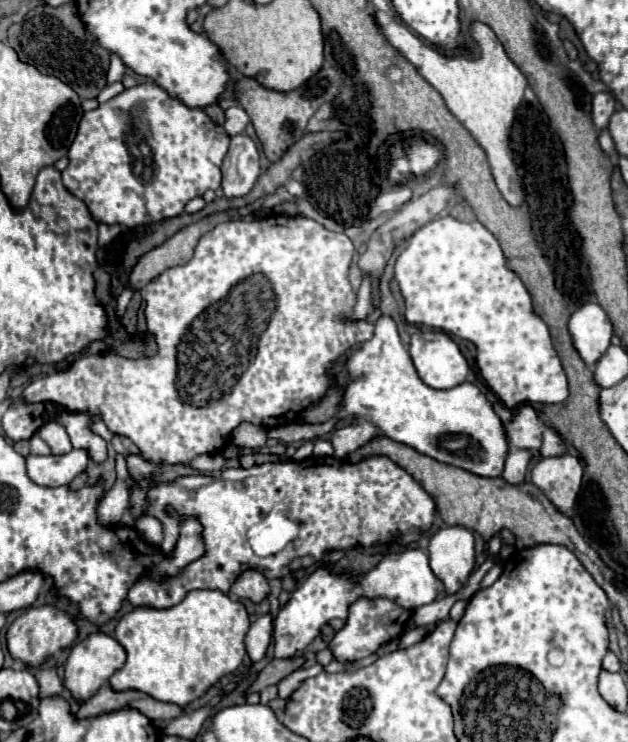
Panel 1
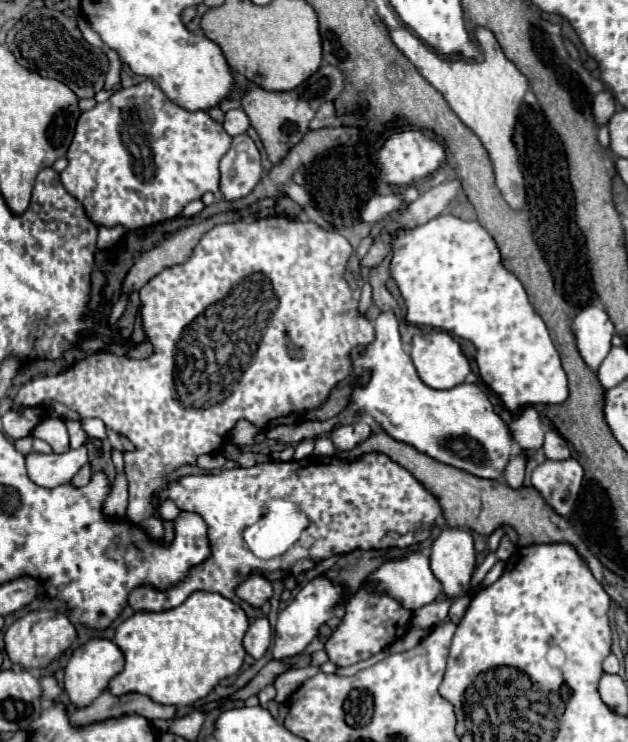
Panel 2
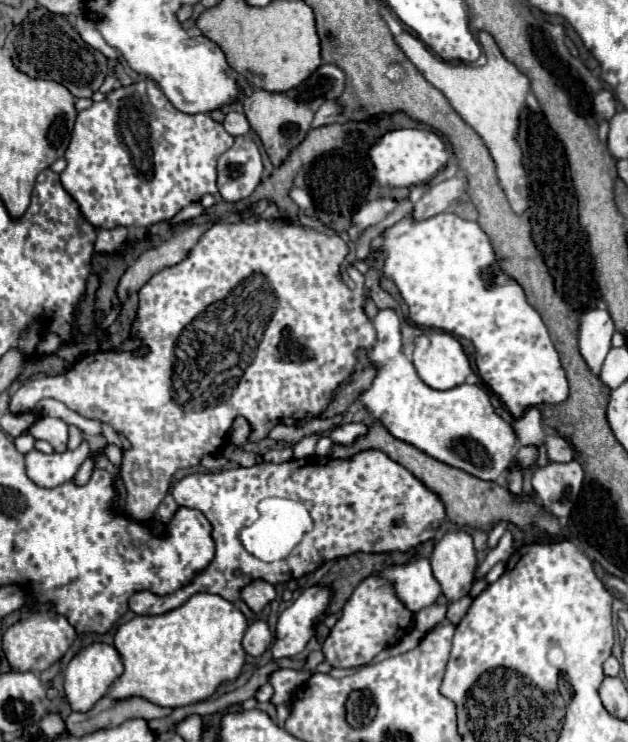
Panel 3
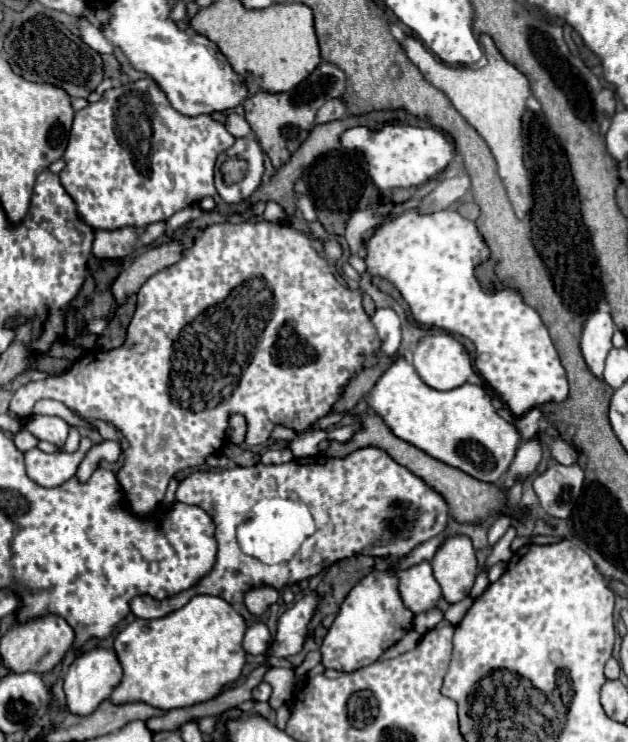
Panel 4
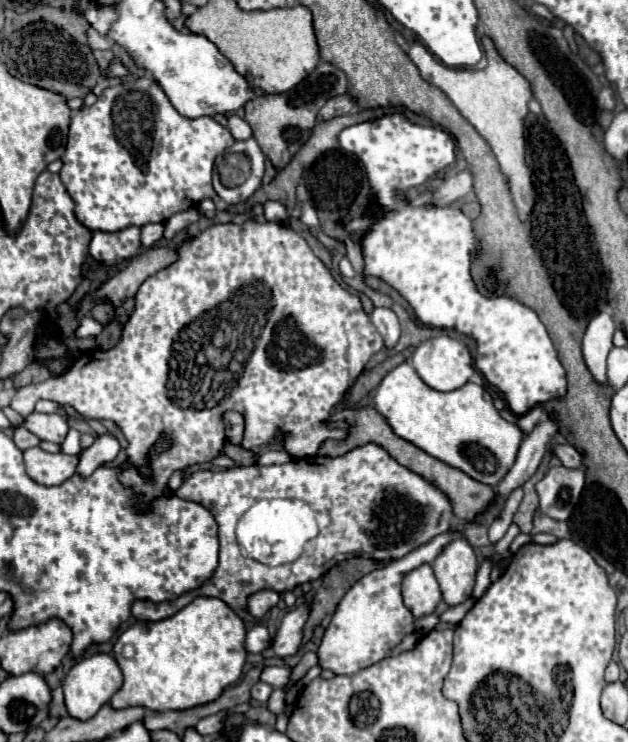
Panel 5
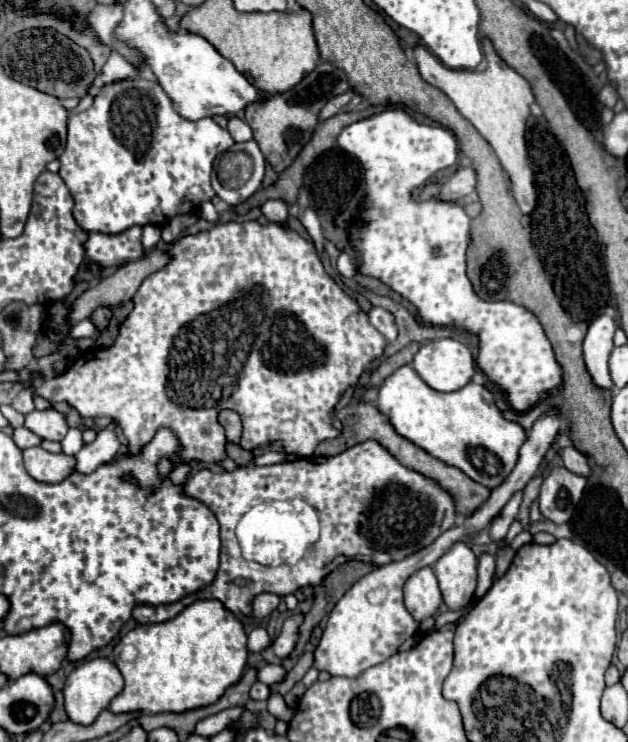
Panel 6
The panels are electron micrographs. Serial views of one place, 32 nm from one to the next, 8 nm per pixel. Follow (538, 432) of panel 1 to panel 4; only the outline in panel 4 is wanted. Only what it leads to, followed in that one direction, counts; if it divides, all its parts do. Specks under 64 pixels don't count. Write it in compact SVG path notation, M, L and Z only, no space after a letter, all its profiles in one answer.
M532 408L530 412L526 412L524 416L514 416L510 410L498 410L498 414L504 418L504 420L508 420L510 424L514 424L518 430L520 430L520 434L522 434L522 440L526 440L526 438L530 438L534 432L538 432L540 430L540 422L542 422L542 412L538 410L538 408Z

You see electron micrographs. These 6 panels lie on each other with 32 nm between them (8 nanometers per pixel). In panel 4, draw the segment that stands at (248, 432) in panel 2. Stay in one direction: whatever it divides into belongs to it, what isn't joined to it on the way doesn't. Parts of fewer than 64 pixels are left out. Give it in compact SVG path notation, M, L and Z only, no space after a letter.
M232 414L229 417L229 426L226 436L232 444L242 445L244 443L247 432L247 424L245 418L241 414Z

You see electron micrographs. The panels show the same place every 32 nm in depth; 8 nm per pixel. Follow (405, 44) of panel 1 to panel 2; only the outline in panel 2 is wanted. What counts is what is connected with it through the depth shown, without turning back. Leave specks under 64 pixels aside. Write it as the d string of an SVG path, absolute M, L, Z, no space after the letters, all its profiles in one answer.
M476 28L476 34L480 34L480 48L484 54L484 62L472 62L472 60L448 60L444 56L438 56L432 48L428 48L418 36L410 34L410 30L390 30L392 42L402 50L402 54L418 68L418 72L446 98L450 108L458 114L458 118L482 140L484 148L490 154L496 184L502 190L506 202L514 210L522 210L526 206L526 186L524 186L524 174L520 172L520 156L516 152L514 144L514 126L520 112L520 106L524 102L528 80L526 76L504 56L500 44L496 42L494 34L486 28Z

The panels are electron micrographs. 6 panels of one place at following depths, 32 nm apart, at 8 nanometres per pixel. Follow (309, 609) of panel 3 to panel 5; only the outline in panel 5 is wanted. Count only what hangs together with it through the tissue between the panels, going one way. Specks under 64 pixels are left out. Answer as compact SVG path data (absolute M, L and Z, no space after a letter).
M298 606L294 610L290 610L284 618L282 618L282 626L272 642L272 650L276 656L286 658L296 654L300 640L302 640L302 626L308 618L308 608Z

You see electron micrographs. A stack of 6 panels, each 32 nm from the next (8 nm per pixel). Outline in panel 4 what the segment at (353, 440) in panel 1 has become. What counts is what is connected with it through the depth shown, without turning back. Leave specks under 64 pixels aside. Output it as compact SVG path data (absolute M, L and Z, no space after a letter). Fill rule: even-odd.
M226 222L226 224L208 226L196 238L196 242L190 248L184 248L182 258L178 260L178 264L172 264L170 268L160 270L158 274L148 278L144 282L144 286L138 290L136 312L134 312L134 316L132 316L132 320L128 324L124 344L120 344L116 350L110 350L110 352L88 352L78 362L74 362L72 368L66 370L64 374L48 376L46 380L30 382L30 384L18 388L16 394L12 396L10 410L20 414L20 416L30 416L32 408L34 408L34 404L38 400L50 398L50 400L58 400L58 402L66 404L70 410L78 412L86 420L96 418L96 420L104 420L104 422L114 424L126 436L126 440L130 442L130 448L124 452L126 460L124 460L124 466L118 472L118 480L120 480L122 488L126 490L126 496L128 496L132 512L138 514L138 516L148 516L148 514L152 514L156 510L160 500L164 500L164 492L168 488L170 478L178 470L184 470L184 468L190 468L190 466L202 466L208 456L216 454L222 448L222 444L224 444L224 422L226 422L228 414L238 412L238 414L246 416L248 432L246 432L244 446L264 444L270 438L270 434L272 434L272 430L276 426L292 428L298 434L298 438L294 438L288 444L288 448L292 450L294 458L316 456L318 454L318 444L322 440L332 440L332 432L334 432L334 440L340 440L340 442L348 440L358 430L358 423L335 428L335 430L316 430L314 424L320 418L324 418L324 416L328 416L332 412L332 406L340 400L348 380L362 370L364 360L370 354L376 354L380 350L380 336L378 336L376 328L372 326L368 314L362 308L362 294L344 288L334 278L334 264L342 256L340 246L336 242L326 242L324 248L326 248L326 258L320 258L316 254L316 250L310 246L308 236L304 236L302 232L294 230L292 226L280 224L280 222L242 222L242 224ZM288 328L292 328L292 356L288 356Z

